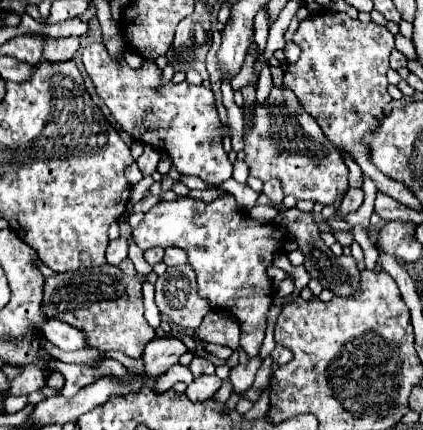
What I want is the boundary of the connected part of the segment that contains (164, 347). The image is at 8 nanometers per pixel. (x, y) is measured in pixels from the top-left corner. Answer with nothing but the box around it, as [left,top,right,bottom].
[143,336,187,378]

